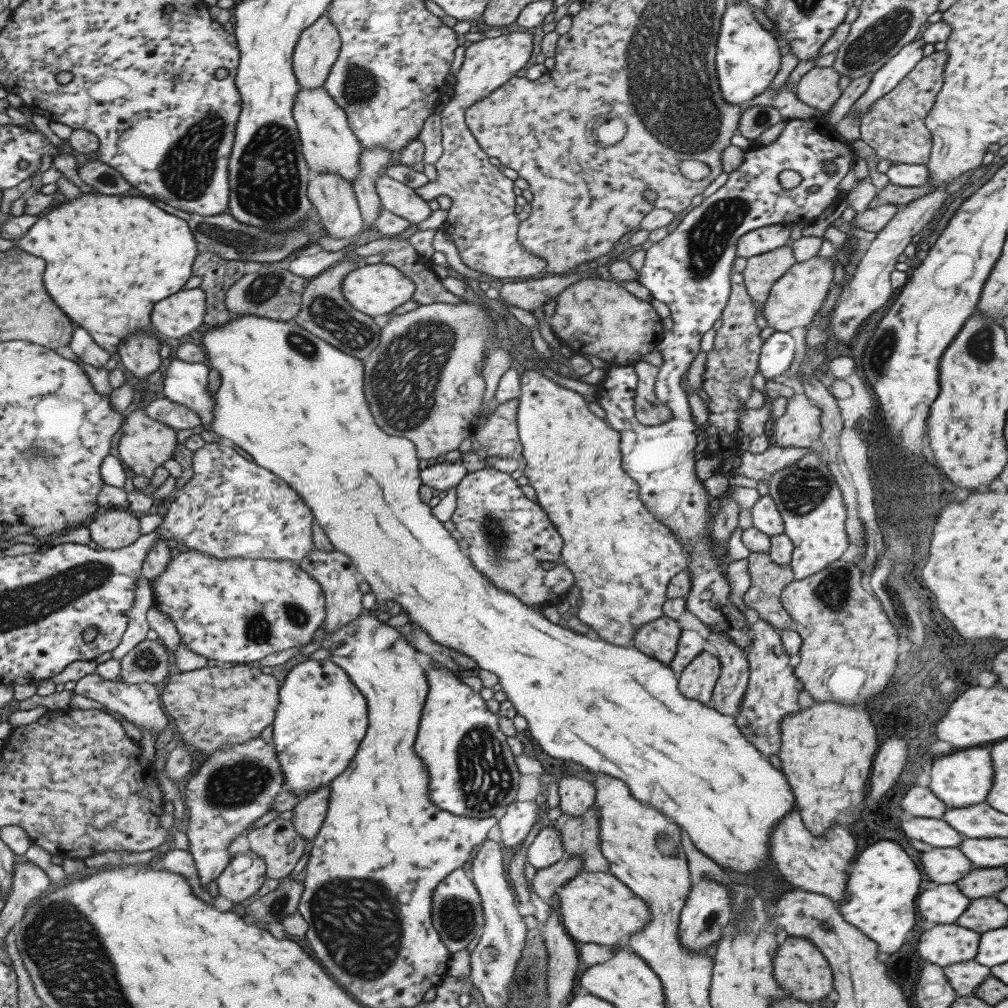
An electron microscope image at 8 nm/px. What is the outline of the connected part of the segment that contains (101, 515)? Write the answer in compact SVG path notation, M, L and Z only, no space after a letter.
M99 510L87 523L90 540L103 550L125 547L139 537L138 516L127 510Z

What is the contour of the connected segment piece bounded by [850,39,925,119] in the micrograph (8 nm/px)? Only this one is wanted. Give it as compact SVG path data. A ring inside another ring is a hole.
M912 40L902 46L897 54L880 66L880 68L870 77L867 89L857 101L851 105L850 112L857 112L859 119L867 110L873 100L881 98L883 94L891 91L895 86L914 68L921 60L923 40Z

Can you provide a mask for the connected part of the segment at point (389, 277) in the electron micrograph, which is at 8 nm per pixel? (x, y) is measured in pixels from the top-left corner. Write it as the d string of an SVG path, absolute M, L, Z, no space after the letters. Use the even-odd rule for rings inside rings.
M376 263L357 267L345 274L341 281L341 294L343 298L363 316L379 316L379 314L389 314L403 302L411 298L411 293L415 290L415 284L403 276L397 268L385 263Z

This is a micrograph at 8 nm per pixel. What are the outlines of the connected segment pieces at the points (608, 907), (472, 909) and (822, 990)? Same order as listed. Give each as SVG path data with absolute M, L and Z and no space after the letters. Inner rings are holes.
M579 871L557 890L559 916L566 934L575 941L601 944L615 951L623 936L629 937L649 922L647 906L609 872Z
M461 867L455 868L453 872L443 877L443 880L435 885L435 889L431 893L430 918L432 928L439 936L439 941L450 953L464 950L473 938L482 934L484 917L481 900L473 883L465 876Z
M786 937L785 942L776 948L775 955L772 956L772 967L777 986L793 1000L810 1003L827 996L827 993L833 990L833 976L825 958L817 947L811 946L811 942L805 938Z

